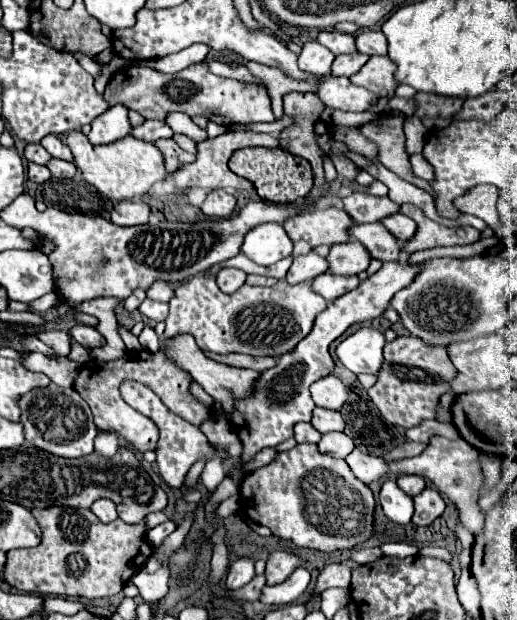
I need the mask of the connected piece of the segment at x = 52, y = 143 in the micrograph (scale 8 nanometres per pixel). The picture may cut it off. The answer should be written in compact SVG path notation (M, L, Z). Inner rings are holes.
M46 136L46 138L42 138L42 146L50 152L52 158L64 158L64 160L68 160L68 162L74 160L70 148L68 148L66 142L64 142L62 138L58 138L58 136Z

